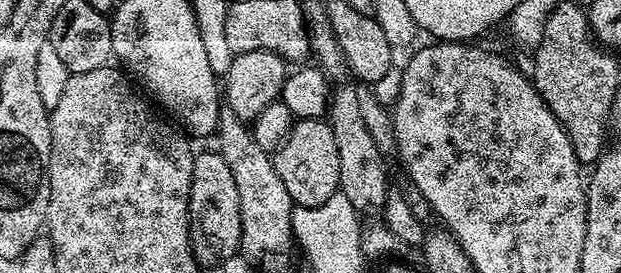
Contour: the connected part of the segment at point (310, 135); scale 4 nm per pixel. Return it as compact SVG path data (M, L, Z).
M316 117L298 120L272 158L275 172L283 179L283 187L287 187L294 206L319 207L340 190L339 150L335 147L335 131L331 131L328 120Z

